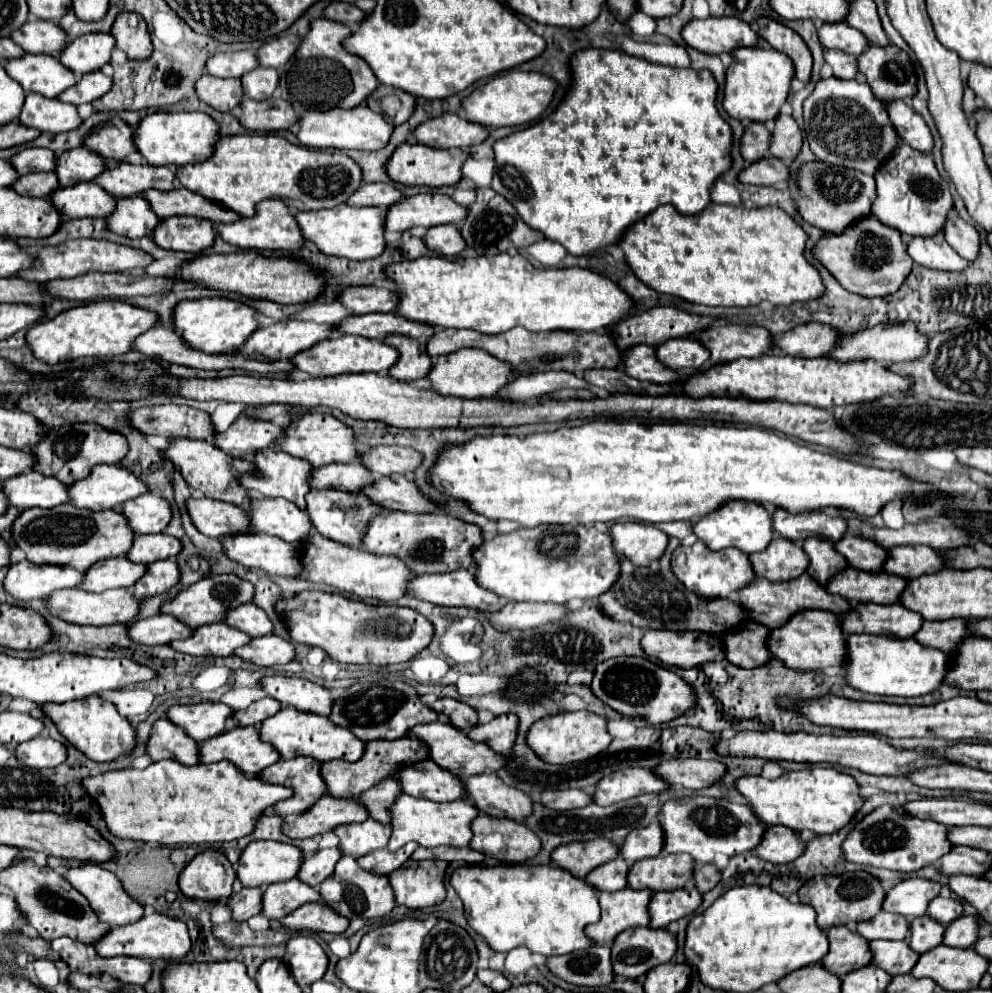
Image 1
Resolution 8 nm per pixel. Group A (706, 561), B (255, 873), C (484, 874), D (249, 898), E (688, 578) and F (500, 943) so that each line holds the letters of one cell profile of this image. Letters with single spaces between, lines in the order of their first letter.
A E
B
C F
D

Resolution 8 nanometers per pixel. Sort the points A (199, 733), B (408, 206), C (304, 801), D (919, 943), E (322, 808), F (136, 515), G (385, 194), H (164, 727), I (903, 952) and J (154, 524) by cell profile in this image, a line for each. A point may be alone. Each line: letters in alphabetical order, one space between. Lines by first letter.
A
B
C
D
E
F J
G
H
I

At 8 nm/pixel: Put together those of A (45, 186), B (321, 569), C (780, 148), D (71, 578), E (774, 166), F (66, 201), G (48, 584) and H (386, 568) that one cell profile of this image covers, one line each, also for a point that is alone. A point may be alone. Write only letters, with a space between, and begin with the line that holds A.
A
B H
C
D G
E
F

